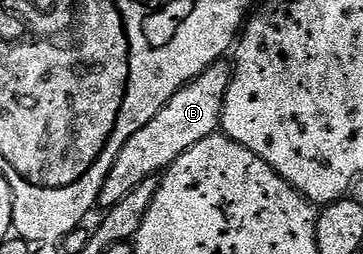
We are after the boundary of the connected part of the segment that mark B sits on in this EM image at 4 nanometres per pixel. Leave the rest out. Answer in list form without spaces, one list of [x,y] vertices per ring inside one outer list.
[[[221,59],[213,66],[209,66],[197,78],[193,78],[184,88],[177,90],[125,146],[121,146],[121,154],[113,162],[105,182],[101,186],[98,207],[106,210],[112,208],[129,190],[141,186],[141,182],[150,176],[159,176],[167,171],[185,150],[197,146],[205,138],[216,135],[220,131],[223,118],[223,103],[225,94],[229,90],[231,81],[232,65],[226,59]]]

